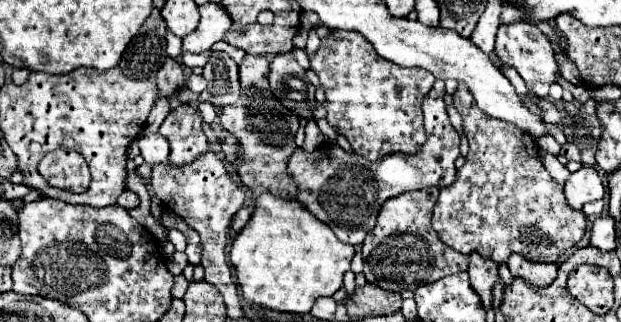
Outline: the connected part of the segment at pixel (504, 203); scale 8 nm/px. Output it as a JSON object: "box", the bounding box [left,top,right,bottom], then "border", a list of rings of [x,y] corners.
{"box":[432,82,586,264],"border":[[[458,82],[454,106],[464,118],[464,132],[470,152],[466,156],[466,164],[456,172],[456,180],[440,190],[440,198],[432,216],[432,228],[452,250],[458,250],[460,254],[478,252],[482,258],[490,258],[496,264],[508,264],[508,258],[514,252],[526,254],[530,262],[558,262],[566,248],[572,248],[584,236],[586,216],[566,204],[562,186],[552,180],[540,162],[536,140],[524,130],[518,130],[518,126],[482,112],[464,82]]]}

